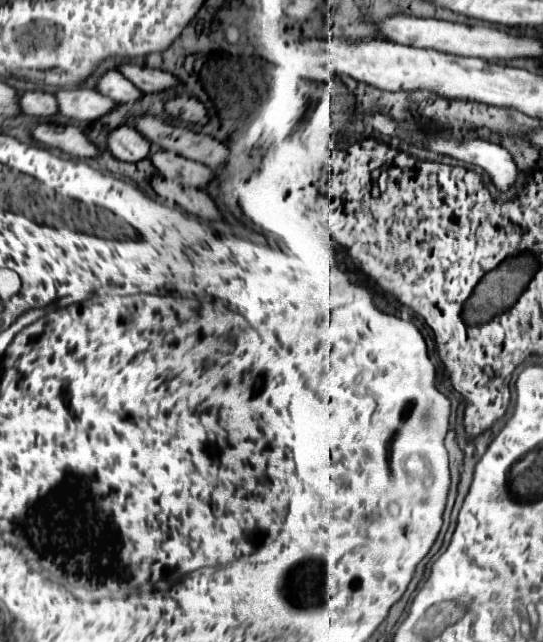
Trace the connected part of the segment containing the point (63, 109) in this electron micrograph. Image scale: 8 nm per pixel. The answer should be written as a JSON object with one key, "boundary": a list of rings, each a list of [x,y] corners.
{"boundary":[[[61,88],[55,92],[55,98],[61,116],[77,118],[81,122],[93,122],[115,106],[111,98],[89,88]]]}

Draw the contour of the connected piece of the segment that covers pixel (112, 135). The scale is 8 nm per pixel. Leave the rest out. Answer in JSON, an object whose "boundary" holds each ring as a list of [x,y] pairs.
{"boundary":[[[119,126],[107,132],[105,150],[117,158],[127,162],[139,162],[149,154],[149,142],[133,128]]]}

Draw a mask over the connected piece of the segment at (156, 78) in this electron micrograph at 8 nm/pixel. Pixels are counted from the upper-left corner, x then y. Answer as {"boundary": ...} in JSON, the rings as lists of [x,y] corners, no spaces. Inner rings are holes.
{"boundary":[[[121,64],[119,72],[131,80],[141,92],[149,94],[149,92],[159,92],[165,90],[169,86],[177,84],[177,78],[171,76],[169,72],[163,70],[155,70],[149,66],[137,66],[137,64]]]}

